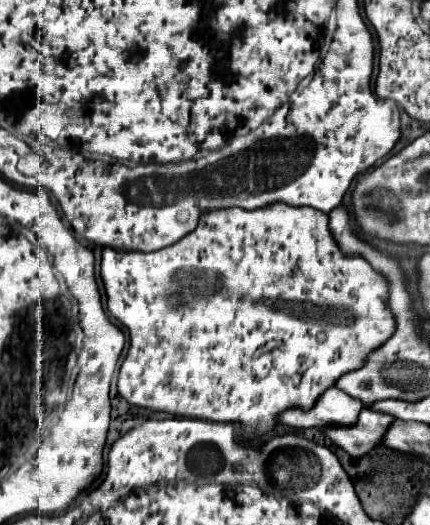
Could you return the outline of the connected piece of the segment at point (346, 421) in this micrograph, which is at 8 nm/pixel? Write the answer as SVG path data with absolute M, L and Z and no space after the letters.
M329 388L311 410L285 410L281 414L281 422L293 428L353 426L361 408L359 400L347 396L339 388Z

